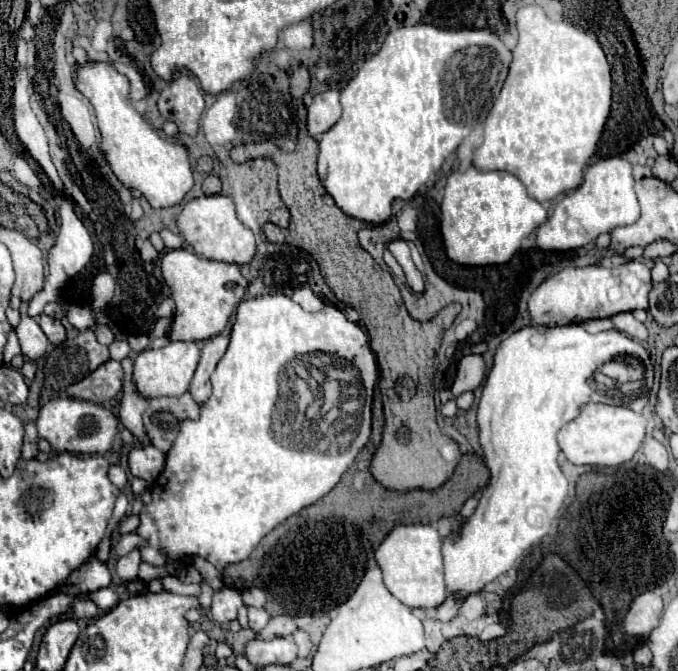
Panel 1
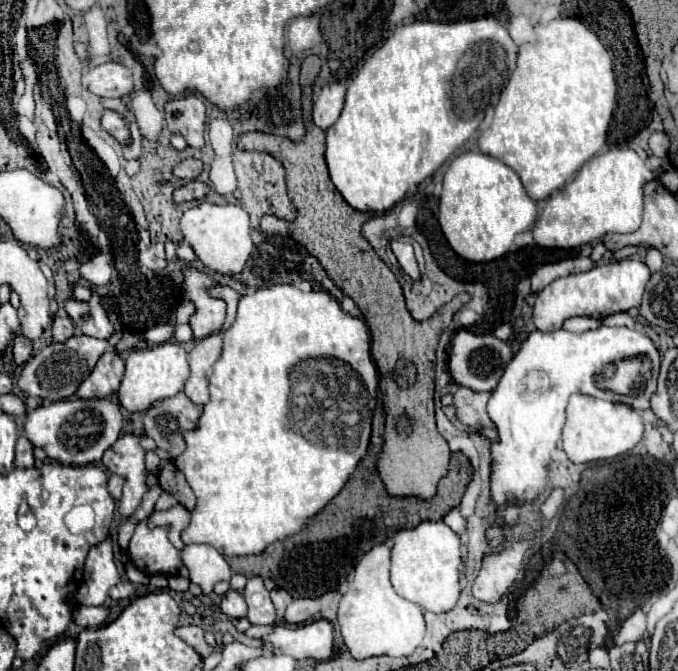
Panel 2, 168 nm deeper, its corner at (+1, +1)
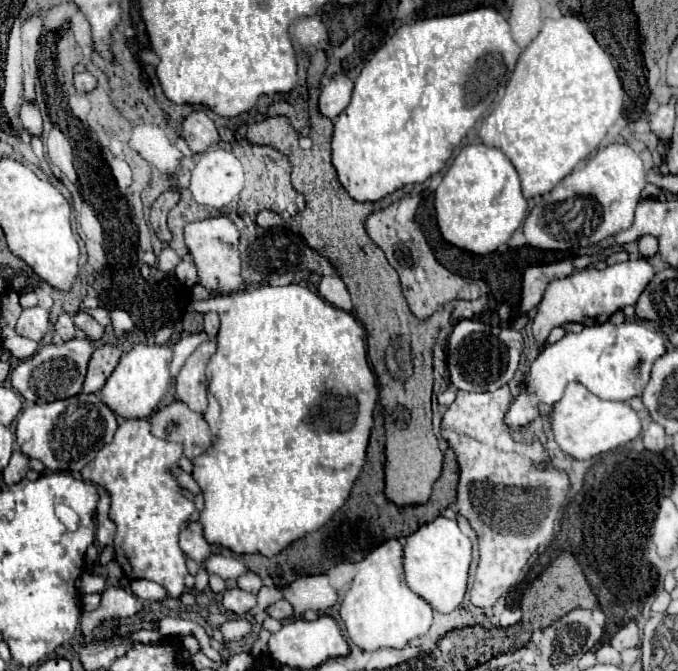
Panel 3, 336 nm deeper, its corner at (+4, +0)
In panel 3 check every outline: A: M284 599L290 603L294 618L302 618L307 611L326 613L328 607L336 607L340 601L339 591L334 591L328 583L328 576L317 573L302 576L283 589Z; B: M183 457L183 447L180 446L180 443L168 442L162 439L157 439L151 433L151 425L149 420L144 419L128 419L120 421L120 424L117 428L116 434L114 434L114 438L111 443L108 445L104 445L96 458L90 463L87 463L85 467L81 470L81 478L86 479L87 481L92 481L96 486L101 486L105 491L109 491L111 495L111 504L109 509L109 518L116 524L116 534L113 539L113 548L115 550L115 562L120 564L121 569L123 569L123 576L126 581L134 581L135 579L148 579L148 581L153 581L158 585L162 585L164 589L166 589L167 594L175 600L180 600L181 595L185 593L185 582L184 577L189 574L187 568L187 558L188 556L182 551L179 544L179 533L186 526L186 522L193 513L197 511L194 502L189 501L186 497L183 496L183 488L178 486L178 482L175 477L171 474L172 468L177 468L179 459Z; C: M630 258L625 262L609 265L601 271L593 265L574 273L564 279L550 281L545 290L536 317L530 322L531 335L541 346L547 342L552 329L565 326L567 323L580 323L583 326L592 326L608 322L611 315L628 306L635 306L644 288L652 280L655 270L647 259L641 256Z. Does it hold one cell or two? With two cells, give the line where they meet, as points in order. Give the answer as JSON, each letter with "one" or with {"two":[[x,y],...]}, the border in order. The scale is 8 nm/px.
{"A":"one","B":"one","C":"one"}

